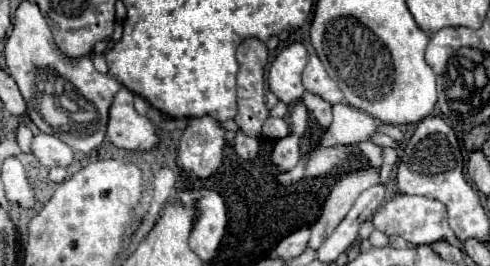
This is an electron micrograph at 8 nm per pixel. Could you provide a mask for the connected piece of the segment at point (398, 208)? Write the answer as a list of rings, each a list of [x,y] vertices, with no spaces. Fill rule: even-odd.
[[[395,196],[391,200],[387,200],[373,216],[373,224],[377,230],[381,230],[387,236],[403,236],[405,240],[413,242],[413,244],[429,244],[429,242],[437,242],[441,238],[445,238],[449,244],[461,246],[459,238],[455,236],[455,232],[449,228],[447,222],[447,208],[443,202],[439,200],[431,200],[425,196]]]

